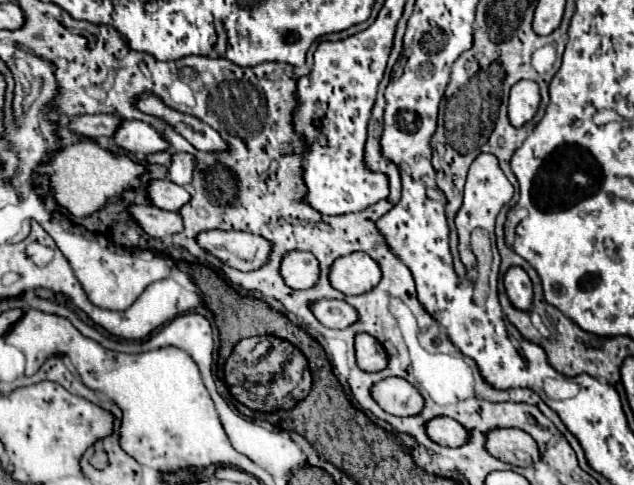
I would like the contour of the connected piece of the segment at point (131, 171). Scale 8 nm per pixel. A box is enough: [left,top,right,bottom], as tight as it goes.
[50,140,146,216]

